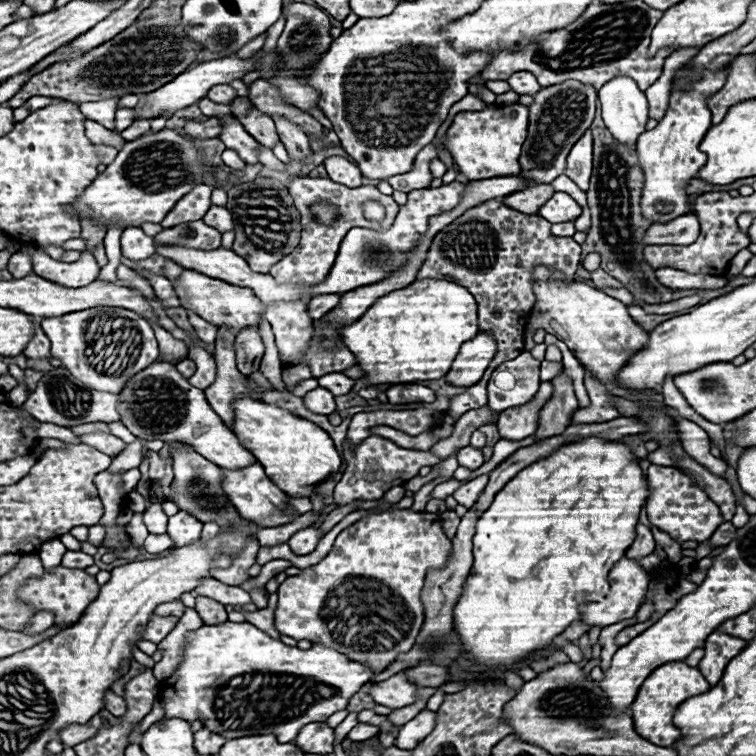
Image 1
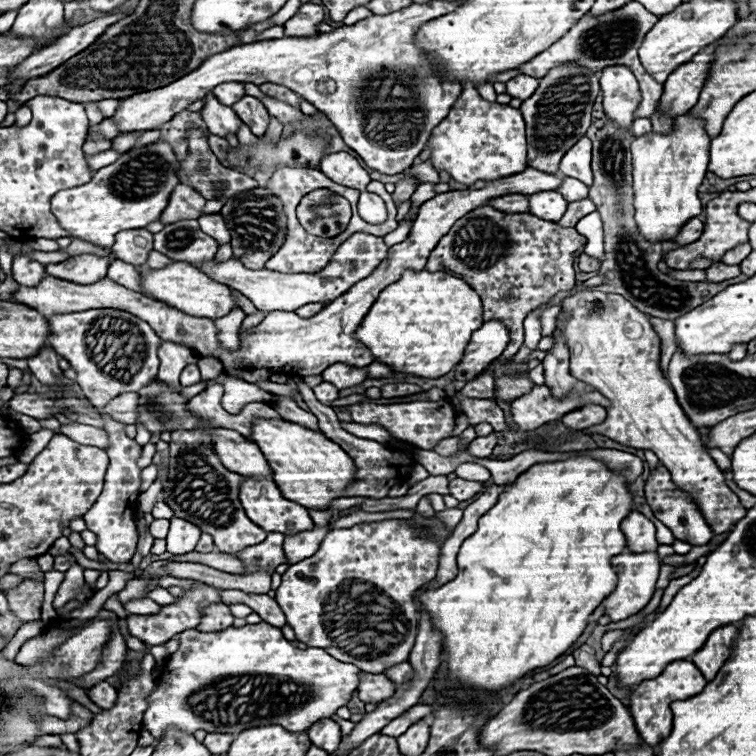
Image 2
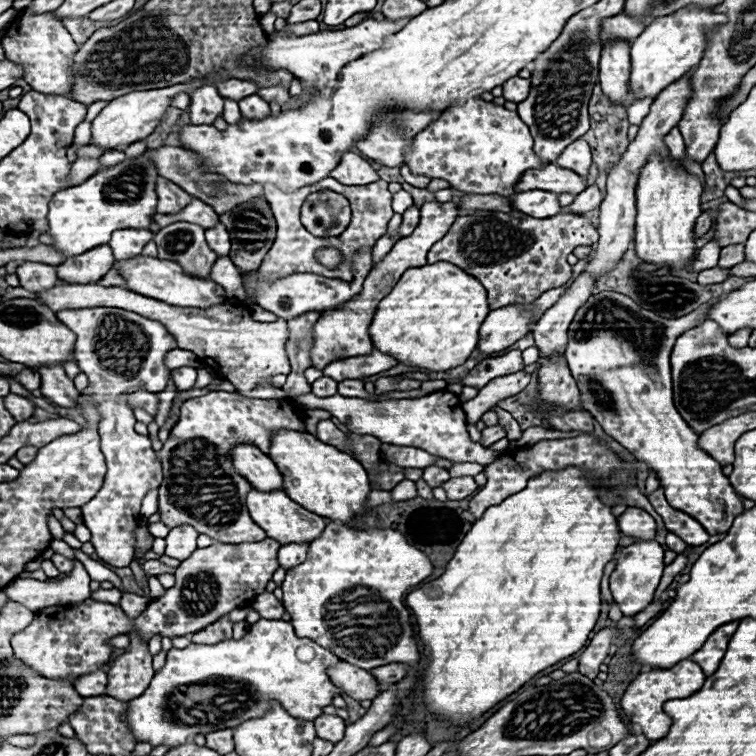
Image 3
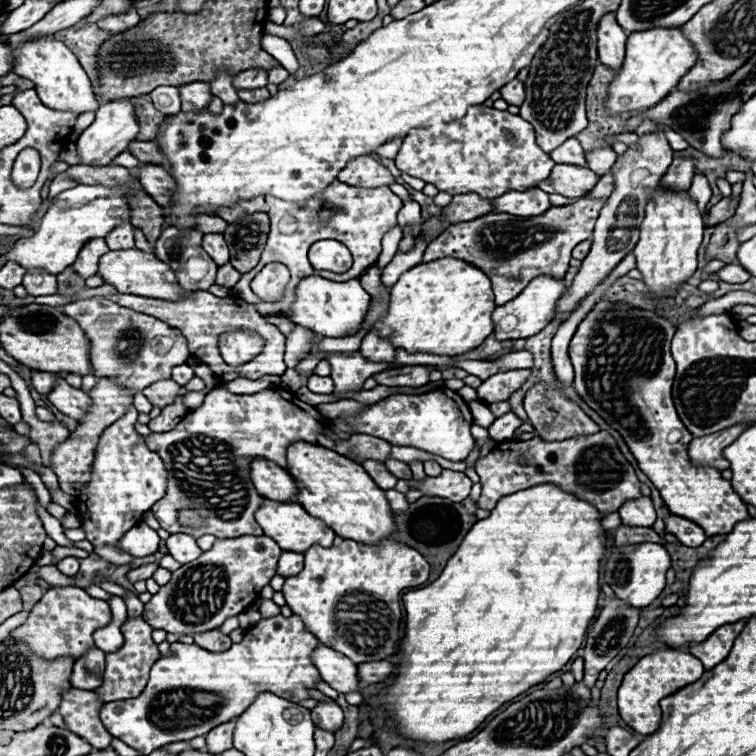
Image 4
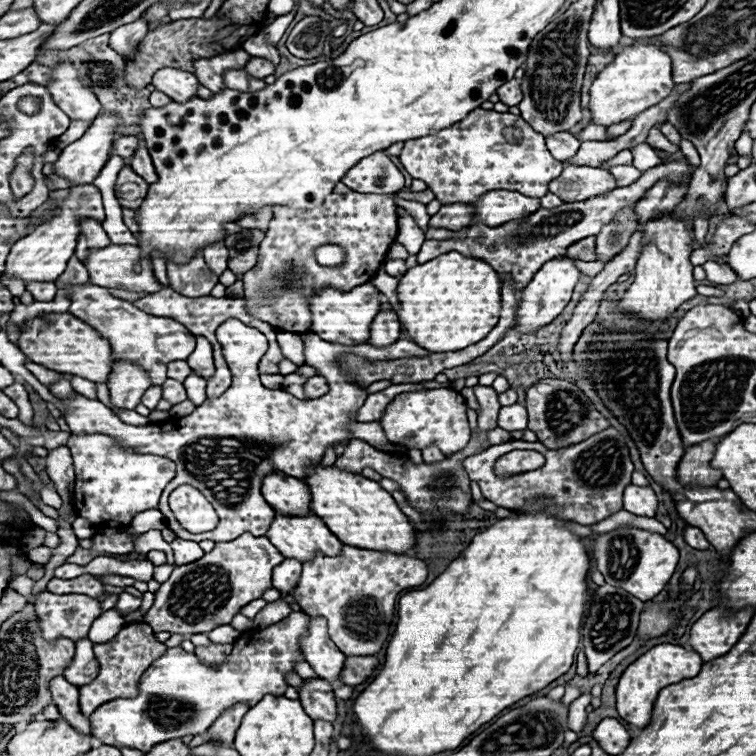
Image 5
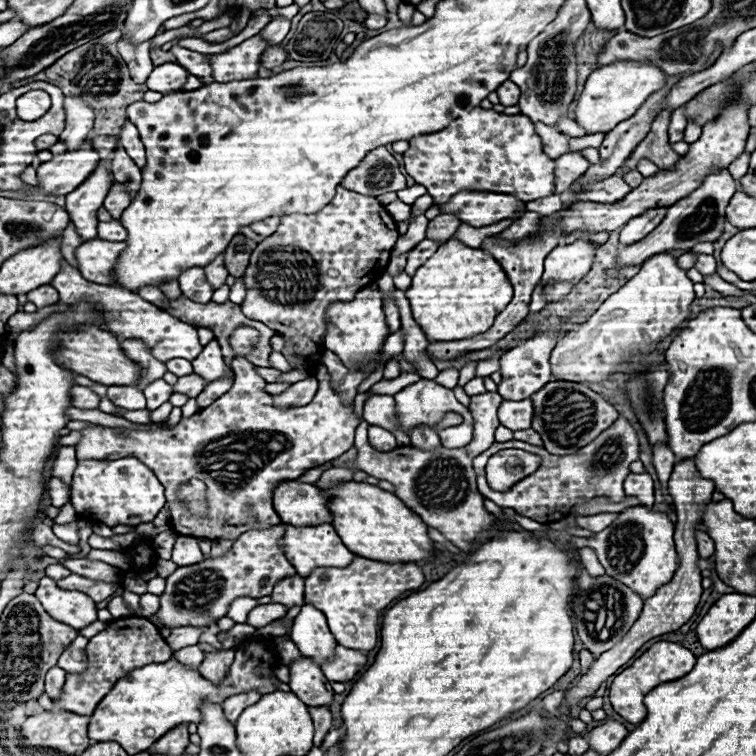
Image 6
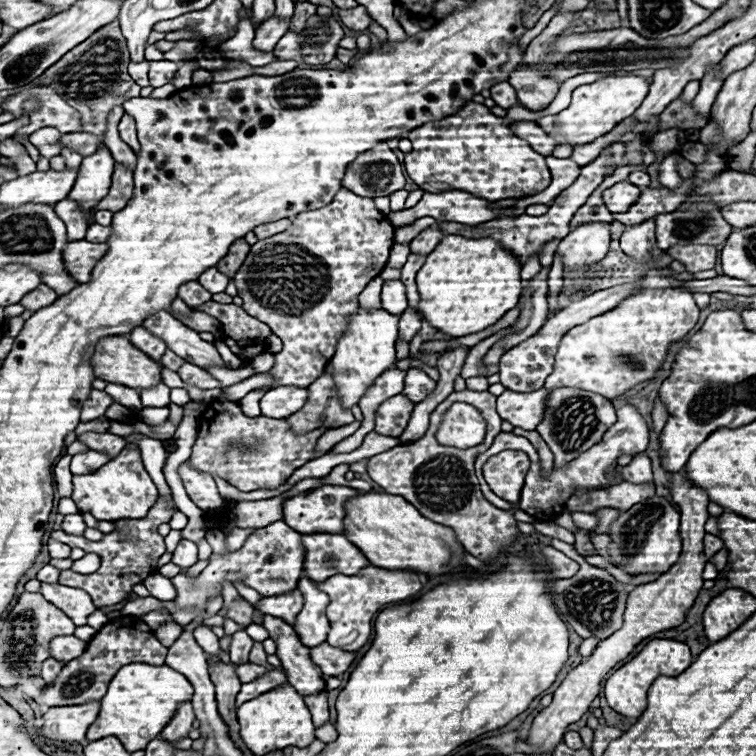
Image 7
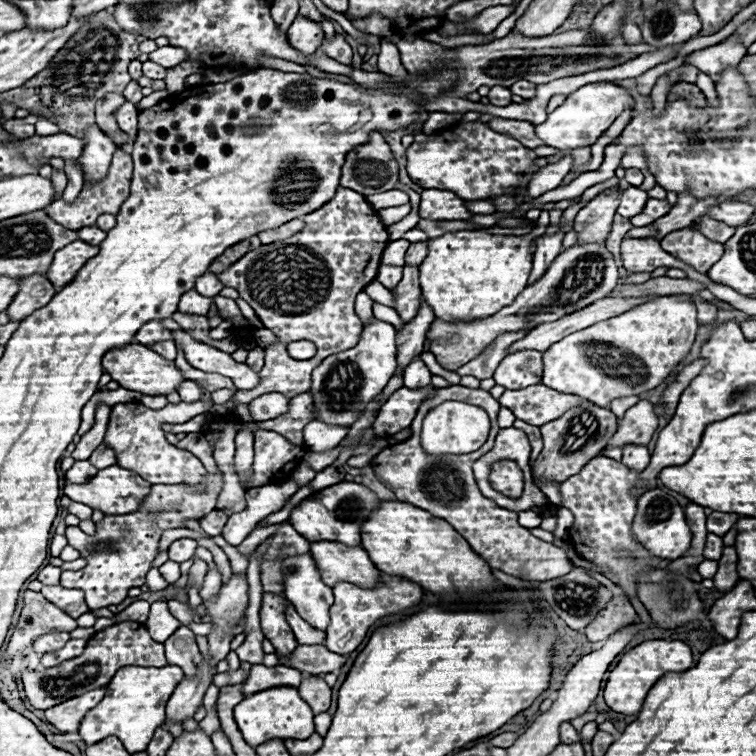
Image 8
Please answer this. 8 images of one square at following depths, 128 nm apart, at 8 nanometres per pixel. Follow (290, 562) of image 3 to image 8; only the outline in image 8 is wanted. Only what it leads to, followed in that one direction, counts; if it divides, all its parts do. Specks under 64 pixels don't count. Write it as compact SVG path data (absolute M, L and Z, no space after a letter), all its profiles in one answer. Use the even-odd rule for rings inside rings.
M168 600L166 604L168 604L172 616L178 618L182 624L186 624L186 622L192 620L192 608L190 608L188 604L182 604L182 602L178 602L178 600ZM286 602L286 604L288 604L288 608L286 608L286 618L288 618L288 624L290 624L292 630L294 630L296 640L298 640L300 644L306 644L306 646L324 644L324 642L326 642L326 634L320 632L320 630L316 630L314 626L310 626L306 620L302 620L290 602Z

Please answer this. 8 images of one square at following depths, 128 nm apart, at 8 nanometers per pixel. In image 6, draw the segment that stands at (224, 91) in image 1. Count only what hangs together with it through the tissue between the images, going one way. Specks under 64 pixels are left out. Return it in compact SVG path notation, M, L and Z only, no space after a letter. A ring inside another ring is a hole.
M272 46L272 48L266 50L266 54L262 54L260 64L262 64L264 68L276 68L276 66L280 66L280 64L286 62L286 60L288 60L286 50L284 50L282 46Z

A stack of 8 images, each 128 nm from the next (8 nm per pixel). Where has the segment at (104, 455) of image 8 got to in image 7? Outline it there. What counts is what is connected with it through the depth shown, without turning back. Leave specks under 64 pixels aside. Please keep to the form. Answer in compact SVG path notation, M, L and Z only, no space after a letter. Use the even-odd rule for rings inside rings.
M84 432L82 436L78 436L78 440L86 442L88 446L92 446L92 450L98 452L106 452L110 458L114 458L118 452L124 450L126 442L122 442L122 436L114 436L114 434L96 434L96 432Z

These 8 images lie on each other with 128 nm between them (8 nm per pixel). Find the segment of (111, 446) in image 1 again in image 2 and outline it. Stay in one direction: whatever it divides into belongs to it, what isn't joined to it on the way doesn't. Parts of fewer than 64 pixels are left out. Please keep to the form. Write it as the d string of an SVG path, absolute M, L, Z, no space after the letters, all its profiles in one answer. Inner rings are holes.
M72 422L72 424L62 424L60 432L66 434L68 438L74 438L76 442L92 444L92 446L98 446L98 448L106 448L106 432L102 428L94 428L94 426L88 426L88 424Z

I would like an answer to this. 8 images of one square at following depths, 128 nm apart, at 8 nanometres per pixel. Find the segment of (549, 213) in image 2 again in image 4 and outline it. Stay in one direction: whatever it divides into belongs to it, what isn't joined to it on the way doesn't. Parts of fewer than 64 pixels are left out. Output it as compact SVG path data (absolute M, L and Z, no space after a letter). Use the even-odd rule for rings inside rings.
M540 188L534 190L508 190L502 196L492 200L492 212L494 214L512 214L512 216L540 216L550 208L548 194Z

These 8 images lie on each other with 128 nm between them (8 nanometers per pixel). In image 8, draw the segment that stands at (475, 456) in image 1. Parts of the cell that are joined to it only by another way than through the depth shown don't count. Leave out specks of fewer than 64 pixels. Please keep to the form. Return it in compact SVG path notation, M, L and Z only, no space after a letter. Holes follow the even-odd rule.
M538 384L528 386L526 390L506 390L500 398L500 404L510 408L516 418L532 426L542 426L550 420L560 418L566 410L578 406L580 398L574 394L548 392L546 386Z

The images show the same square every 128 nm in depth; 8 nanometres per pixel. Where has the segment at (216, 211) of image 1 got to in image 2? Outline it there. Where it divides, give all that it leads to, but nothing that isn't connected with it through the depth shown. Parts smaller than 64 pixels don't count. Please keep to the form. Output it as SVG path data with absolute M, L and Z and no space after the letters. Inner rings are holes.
M220 214L200 216L198 222L200 222L200 228L202 228L206 234L210 234L220 246L230 242L230 232L228 232L228 228L226 228L226 224L224 224L224 220L222 220Z

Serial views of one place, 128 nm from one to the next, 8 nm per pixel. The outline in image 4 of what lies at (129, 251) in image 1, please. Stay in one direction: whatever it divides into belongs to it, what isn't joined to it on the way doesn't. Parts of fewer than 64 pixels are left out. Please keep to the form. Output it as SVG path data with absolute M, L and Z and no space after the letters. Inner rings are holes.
M118 224L108 236L106 242L110 246L110 250L128 250L134 248L134 228L132 224Z

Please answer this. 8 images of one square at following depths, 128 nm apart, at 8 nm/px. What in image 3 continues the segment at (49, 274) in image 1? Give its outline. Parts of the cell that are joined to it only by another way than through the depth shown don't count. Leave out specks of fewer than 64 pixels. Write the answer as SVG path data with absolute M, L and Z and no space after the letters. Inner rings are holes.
M108 244L96 246L88 250L86 254L80 254L78 258L68 258L64 264L60 264L58 278L70 282L70 284L86 284L86 282L98 282L114 264L114 256Z

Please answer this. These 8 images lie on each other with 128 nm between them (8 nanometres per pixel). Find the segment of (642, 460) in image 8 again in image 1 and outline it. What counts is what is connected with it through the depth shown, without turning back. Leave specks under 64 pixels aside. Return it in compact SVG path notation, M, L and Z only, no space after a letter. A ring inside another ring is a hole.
M638 524L638 526L636 526L636 540L634 540L634 544L628 548L626 556L628 556L628 558L644 558L644 556L652 554L654 548L656 548L656 542L654 542L654 538L652 538L650 528L644 526L644 524Z

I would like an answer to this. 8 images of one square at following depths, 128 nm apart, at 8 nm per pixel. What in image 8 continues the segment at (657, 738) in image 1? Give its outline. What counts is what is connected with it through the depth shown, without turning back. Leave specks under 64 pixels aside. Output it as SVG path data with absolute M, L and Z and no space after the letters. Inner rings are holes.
M666 640L642 642L640 646L628 650L620 658L616 668L610 672L606 688L604 688L606 704L614 712L620 712L620 714L628 714L628 716L630 714L638 714L642 704L644 704L644 698L646 698L648 690L664 674L668 674L668 672L686 672L688 668L692 668L692 652L690 652L690 648L684 642L680 642L680 640L674 640L674 642L666 642Z

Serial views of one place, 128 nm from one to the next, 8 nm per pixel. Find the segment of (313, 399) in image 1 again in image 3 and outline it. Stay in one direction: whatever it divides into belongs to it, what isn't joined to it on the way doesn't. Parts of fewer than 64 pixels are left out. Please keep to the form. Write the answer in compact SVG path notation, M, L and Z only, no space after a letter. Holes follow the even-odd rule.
M322 376L322 378L318 378L318 380L312 384L312 394L322 396L322 398L334 396L334 394L336 394L336 384L338 384L336 380Z

